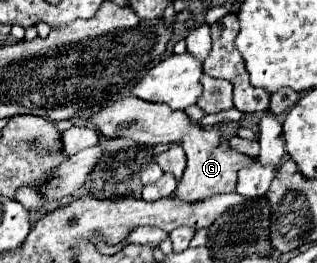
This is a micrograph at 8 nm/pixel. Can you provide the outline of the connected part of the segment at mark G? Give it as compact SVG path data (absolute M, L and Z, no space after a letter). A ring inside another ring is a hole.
M135 96L117 100L115 104L103 108L99 112L93 112L91 120L103 136L111 136L111 138L125 136L125 138L133 139L139 146L180 142L181 146L187 150L187 164L185 174L175 190L175 196L181 200L187 200L187 202L197 202L197 200L209 198L211 194L235 192L237 172L255 162L249 156L233 152L229 148L227 140L221 138L221 132L203 130L197 122L187 118L185 112L171 110L165 104L145 102Z

